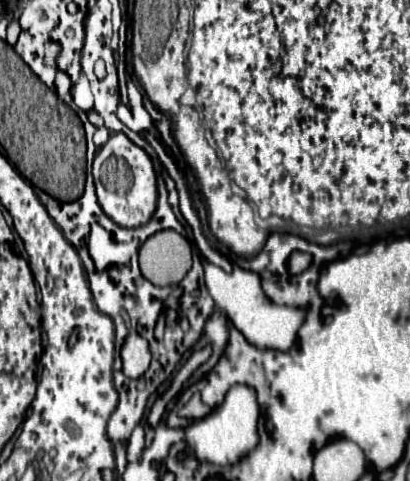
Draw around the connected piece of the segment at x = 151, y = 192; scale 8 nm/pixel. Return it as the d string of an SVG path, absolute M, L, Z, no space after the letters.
M117 132L117 134L109 136L107 144L96 153L92 165L92 174L93 168L97 170L109 156L121 156L121 158L125 158L125 162L129 164L129 168L131 168L131 172L133 172L133 182L131 182L129 190L123 192L123 194L109 192L109 190L105 190L105 188L96 188L99 206L101 206L103 212L105 212L113 222L117 222L119 226L135 228L135 226L147 224L149 218L153 216L155 204L157 204L157 180L155 180L155 170L153 170L151 158L149 158L139 146L135 146L123 132Z

